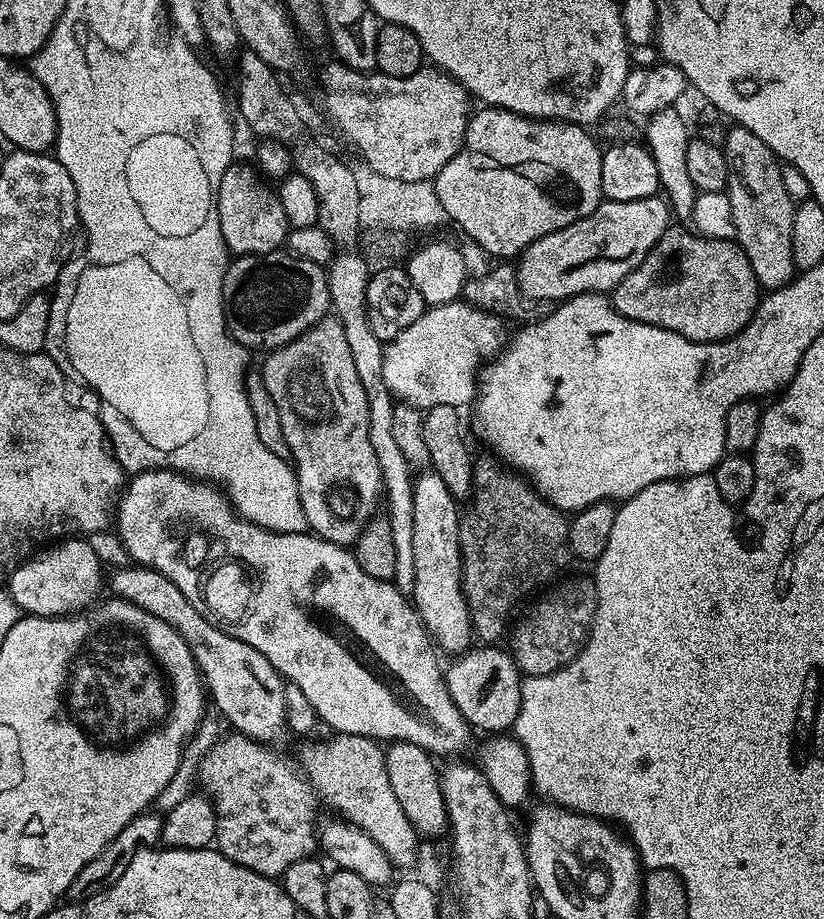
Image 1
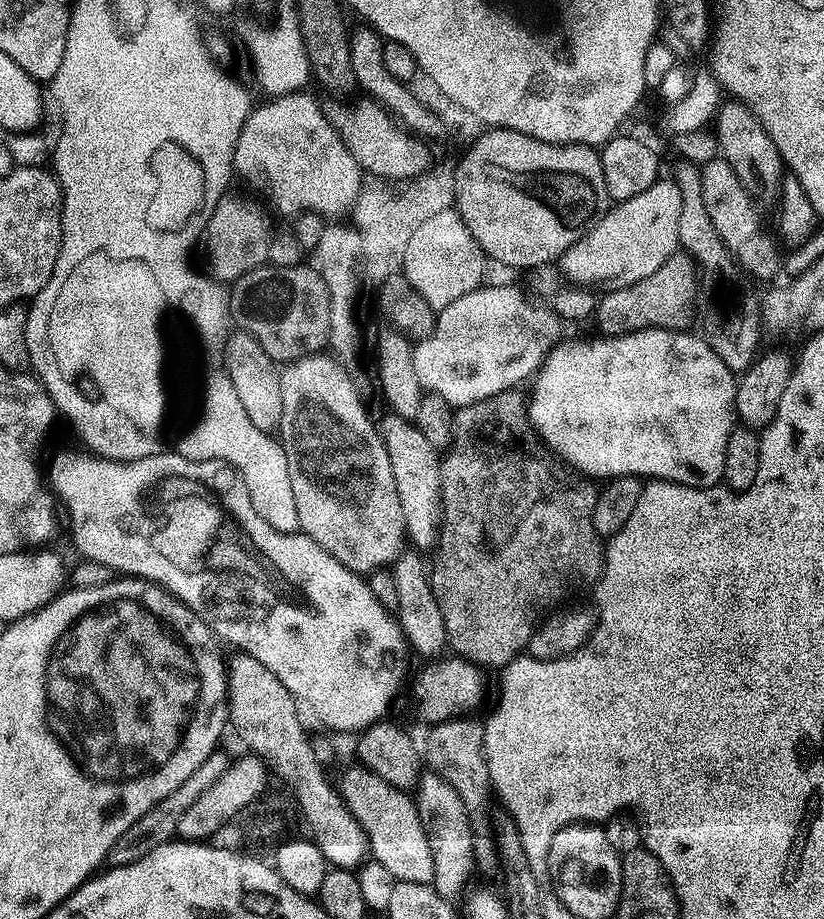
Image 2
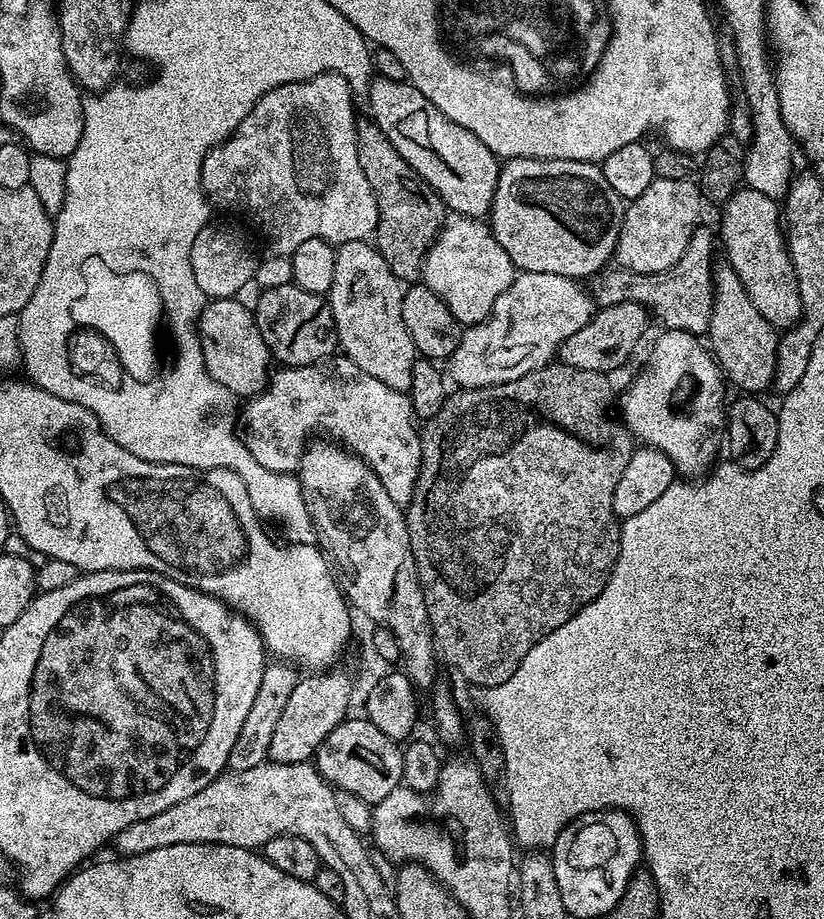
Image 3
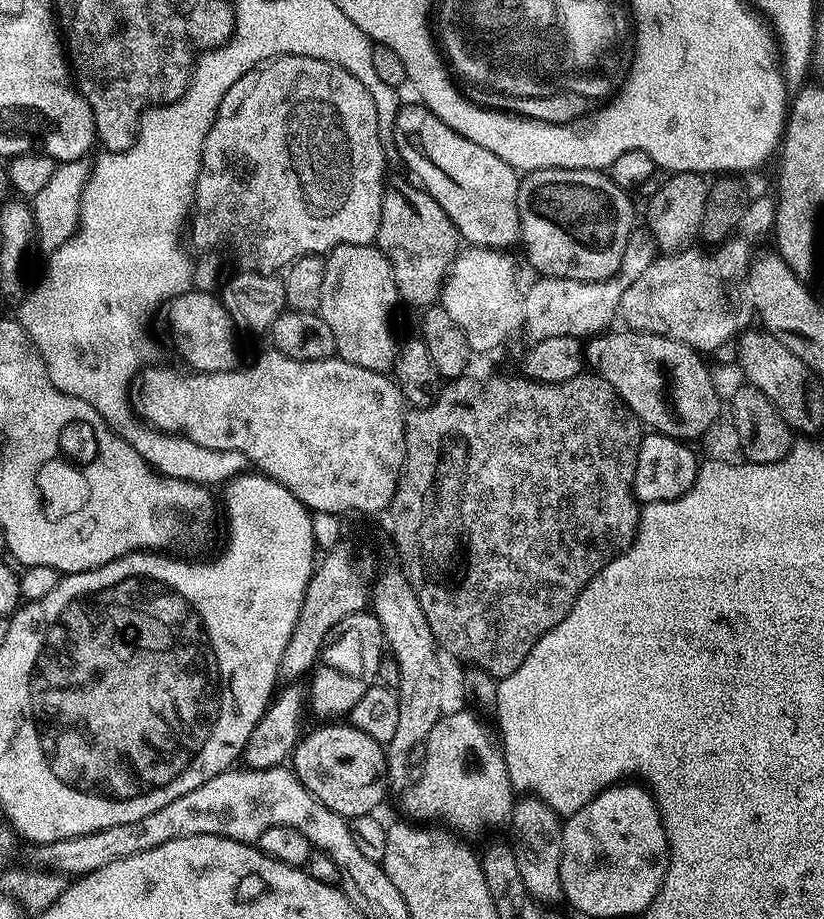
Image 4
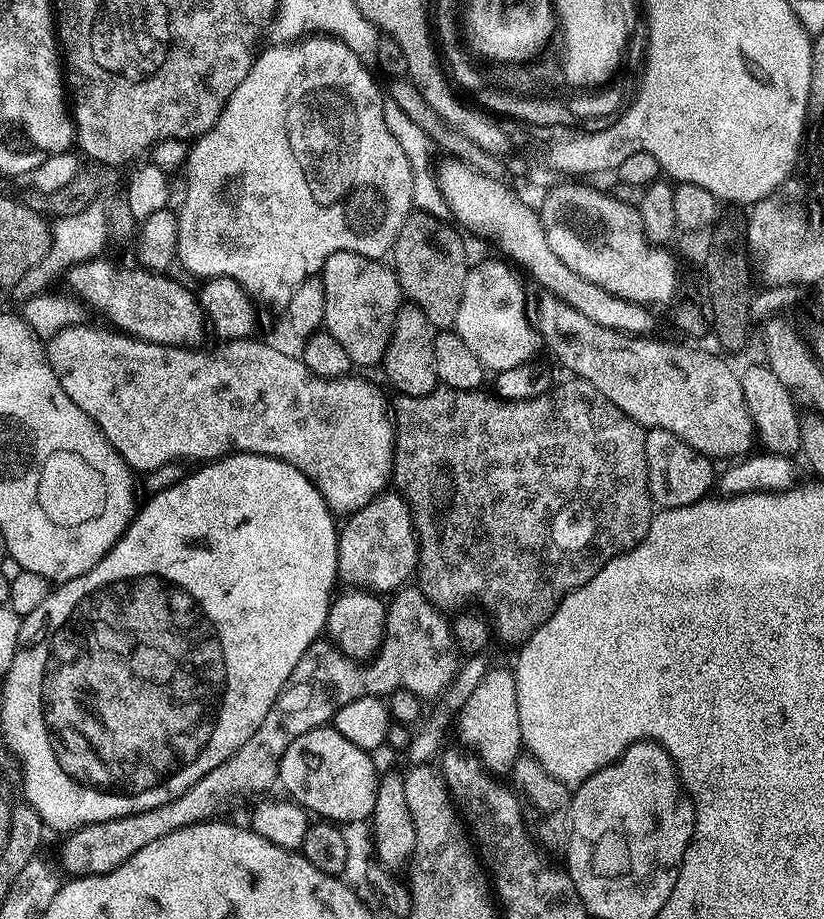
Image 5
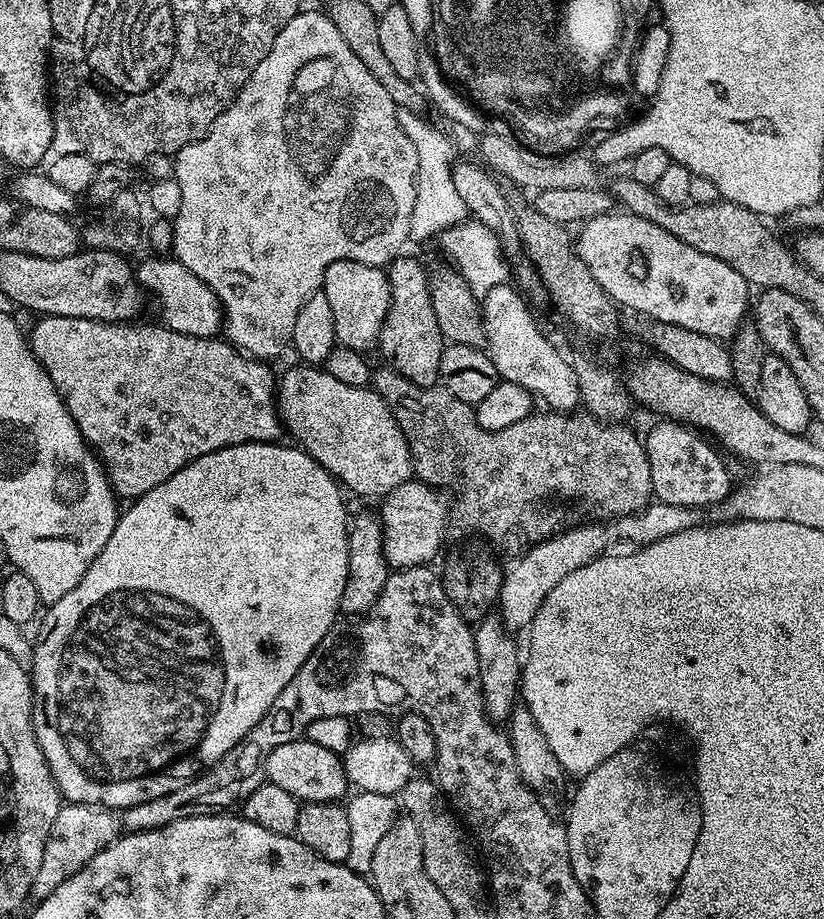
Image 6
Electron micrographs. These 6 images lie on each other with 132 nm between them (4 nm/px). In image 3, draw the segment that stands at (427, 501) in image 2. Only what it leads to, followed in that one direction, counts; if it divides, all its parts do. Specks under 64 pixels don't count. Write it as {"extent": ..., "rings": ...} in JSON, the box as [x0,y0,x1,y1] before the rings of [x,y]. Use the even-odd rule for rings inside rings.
{"extent":[242,354,420,506],"rings":[[[343,354],[333,355],[317,364],[297,368],[280,366],[277,369],[277,372],[275,369],[271,373],[267,386],[245,403],[248,405],[244,408],[242,439],[250,454],[254,454],[254,462],[258,462],[258,466],[266,466],[266,470],[295,473],[309,439],[307,436],[311,432],[325,432],[328,435],[325,437],[339,442],[355,456],[361,456],[372,467],[382,486],[386,486],[386,494],[390,494],[396,504],[407,506],[412,501],[420,473],[420,434],[407,392],[390,390],[386,382],[370,378],[366,370],[362,370]]]}

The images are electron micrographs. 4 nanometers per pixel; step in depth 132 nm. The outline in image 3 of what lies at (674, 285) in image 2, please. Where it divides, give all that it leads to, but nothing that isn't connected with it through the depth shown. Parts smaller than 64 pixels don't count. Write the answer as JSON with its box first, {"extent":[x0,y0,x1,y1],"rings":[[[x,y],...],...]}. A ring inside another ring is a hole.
{"extent":[558,302,650,374],"rings":[[[618,302],[614,306],[606,306],[592,313],[592,317],[577,333],[562,342],[558,360],[566,366],[574,366],[578,370],[594,370],[612,374],[632,356],[636,343],[644,336],[648,328],[650,313],[638,302]]]}

